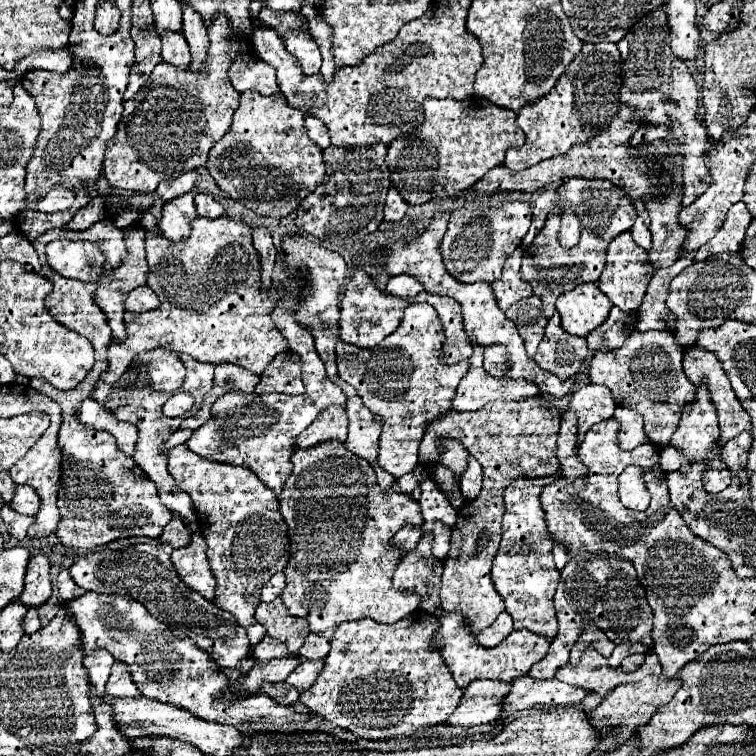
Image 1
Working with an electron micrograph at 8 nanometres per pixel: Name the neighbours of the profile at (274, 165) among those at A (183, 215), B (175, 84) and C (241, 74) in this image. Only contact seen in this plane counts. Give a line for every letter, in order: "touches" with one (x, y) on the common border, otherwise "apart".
A: apart
B: touches (225, 132)
C: touches (260, 92)

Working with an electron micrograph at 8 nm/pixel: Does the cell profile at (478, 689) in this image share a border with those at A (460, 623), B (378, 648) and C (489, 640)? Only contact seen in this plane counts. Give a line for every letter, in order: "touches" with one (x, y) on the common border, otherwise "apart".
A: touches (487, 679)
B: touches (455, 707)
C: apart

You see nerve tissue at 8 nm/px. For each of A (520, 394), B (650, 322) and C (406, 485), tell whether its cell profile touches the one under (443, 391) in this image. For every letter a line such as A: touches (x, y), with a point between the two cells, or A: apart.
A: touches (459, 384)
B: apart
C: touches (404, 474)

